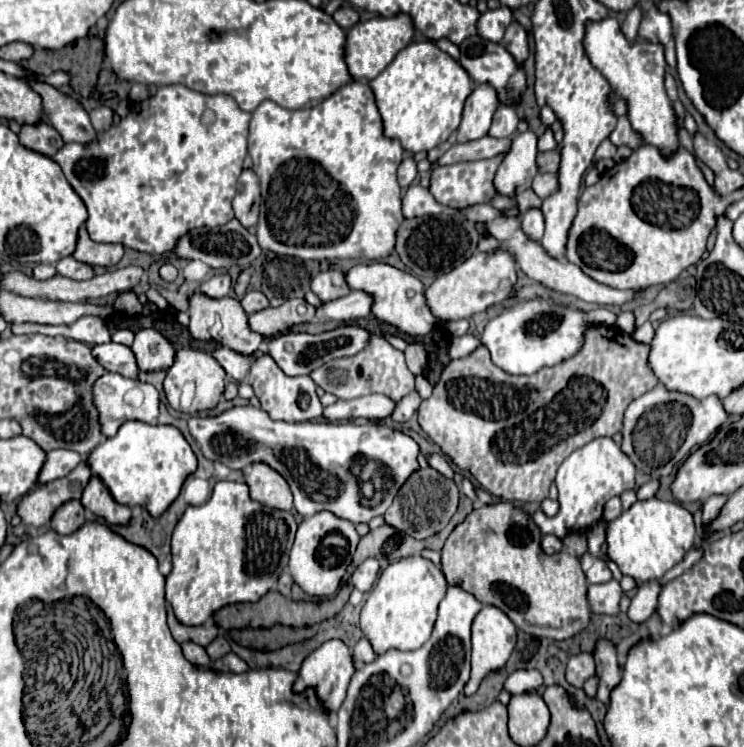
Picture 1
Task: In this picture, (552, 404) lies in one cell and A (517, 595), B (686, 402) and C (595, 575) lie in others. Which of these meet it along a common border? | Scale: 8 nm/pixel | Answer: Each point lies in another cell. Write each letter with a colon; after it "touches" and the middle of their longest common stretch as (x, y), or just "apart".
A: touches (508, 501)
B: touches (631, 401)
C: apart

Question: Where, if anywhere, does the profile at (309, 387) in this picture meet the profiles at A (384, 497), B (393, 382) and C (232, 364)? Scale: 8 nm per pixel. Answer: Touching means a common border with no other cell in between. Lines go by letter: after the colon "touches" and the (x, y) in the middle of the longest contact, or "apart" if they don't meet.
A: touches (286, 420)
B: touches (313, 380)
C: touches (251, 366)

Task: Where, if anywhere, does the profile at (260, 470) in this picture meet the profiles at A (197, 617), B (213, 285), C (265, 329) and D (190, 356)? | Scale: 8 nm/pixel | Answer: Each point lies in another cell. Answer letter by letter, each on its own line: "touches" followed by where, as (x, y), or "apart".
A: touches (258, 502)
B: apart
C: apart
D: apart

